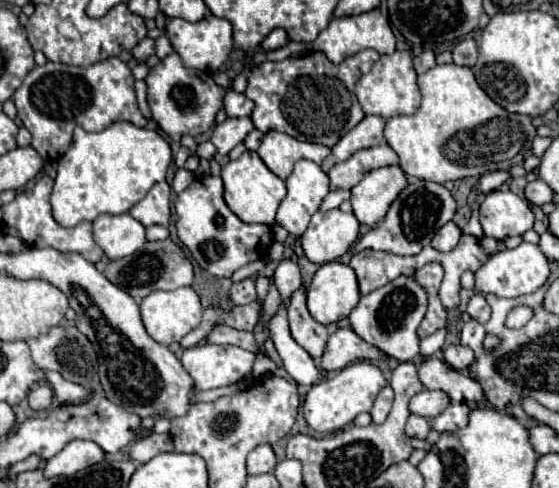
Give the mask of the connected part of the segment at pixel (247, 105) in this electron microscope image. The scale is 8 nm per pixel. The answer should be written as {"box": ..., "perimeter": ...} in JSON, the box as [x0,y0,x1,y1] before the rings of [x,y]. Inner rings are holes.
{"box":[224,90,254,118],"perimeter":[[[228,90],[228,94],[224,96],[224,110],[228,118],[240,118],[240,116],[250,116],[254,108],[254,102],[248,100],[244,94],[238,94],[234,90]]]}

